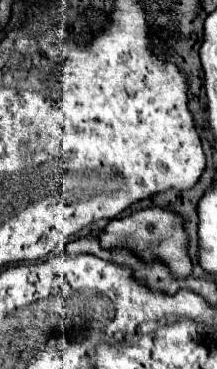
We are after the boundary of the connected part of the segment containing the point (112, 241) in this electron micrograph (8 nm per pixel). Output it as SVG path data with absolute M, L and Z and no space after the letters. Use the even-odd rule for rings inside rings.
M151 207L151 209L135 211L123 219L113 219L101 233L99 241L101 241L101 247L105 247L105 249L117 247L117 245L129 247L145 261L159 257L159 259L167 261L169 269L173 269L173 275L187 277L193 271L193 263L187 253L189 235L183 225L185 225L185 217L181 217L179 213L175 213L171 209L163 209L163 207Z

